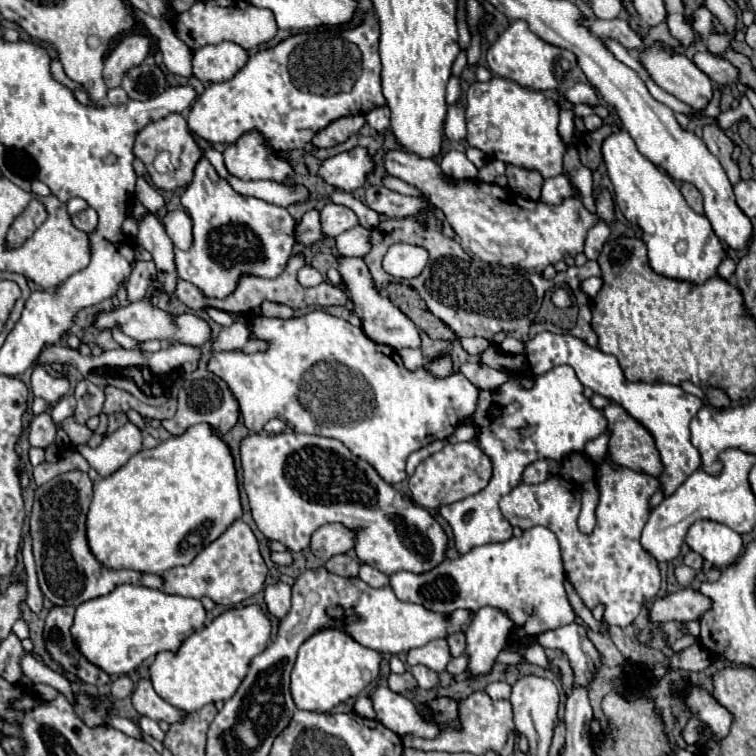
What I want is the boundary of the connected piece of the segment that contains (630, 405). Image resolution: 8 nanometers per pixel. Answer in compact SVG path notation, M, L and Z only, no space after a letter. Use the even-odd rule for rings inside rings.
M541 332L527 344L527 362L533 374L543 374L559 364L573 366L579 382L587 388L591 388L595 394L601 394L605 398L611 398L613 402L621 404L637 422L641 422L655 438L657 448L661 452L661 462L665 466L663 474L659 476L659 482L665 488L665 496L675 492L679 484L687 476L691 476L701 460L699 452L693 448L689 440L689 422L699 412L699 408L705 404L701 398L683 392L679 386L673 384L645 384L645 382L629 382L619 368L619 362L615 356L601 352L599 348L591 348L581 338L569 336L569 334L553 334L553 332Z

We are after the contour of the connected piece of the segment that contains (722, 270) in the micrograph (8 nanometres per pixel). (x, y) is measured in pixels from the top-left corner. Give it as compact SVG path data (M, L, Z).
M725 252L725 258L721 260L721 264L719 264L719 268L717 268L717 274L719 274L721 278L729 280L733 272L735 272L735 262L733 262L733 260L731 260L731 256Z

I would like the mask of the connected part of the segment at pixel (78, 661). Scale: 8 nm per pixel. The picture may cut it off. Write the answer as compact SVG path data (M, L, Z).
M53 606L47 620L45 620L45 650L49 656L67 672L73 672L83 680L85 684L103 686L109 682L109 674L105 674L101 668L93 666L85 660L85 656L75 648L75 642L71 638L71 624L73 624L75 608L73 606Z

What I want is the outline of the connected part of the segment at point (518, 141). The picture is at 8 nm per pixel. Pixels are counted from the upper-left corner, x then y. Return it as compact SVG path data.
M493 76L489 82L473 82L467 90L465 118L467 118L467 142L473 148L483 150L489 158L503 160L505 164L519 164L523 168L535 168L537 172L541 172L543 178L563 174L563 154L567 148L557 134L559 106L547 92L535 92L499 76Z

